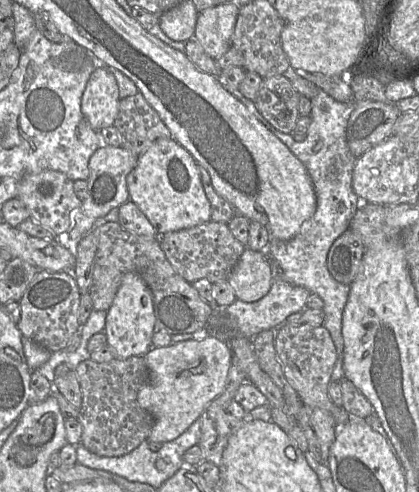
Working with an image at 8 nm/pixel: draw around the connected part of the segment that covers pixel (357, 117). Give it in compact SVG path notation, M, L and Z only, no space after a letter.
M358 102L347 124L347 142L355 158L392 135L392 129L401 112L395 103Z

